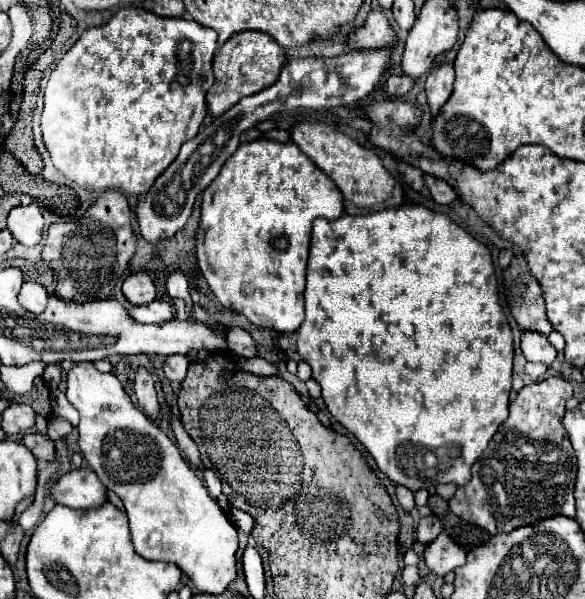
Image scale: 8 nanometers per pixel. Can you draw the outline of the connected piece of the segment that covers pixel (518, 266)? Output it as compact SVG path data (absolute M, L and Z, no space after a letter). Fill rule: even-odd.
M522 255L514 257L512 263L502 271L502 285L508 297L510 313L514 315L520 331L538 331L548 335L552 325L546 319L542 289Z

